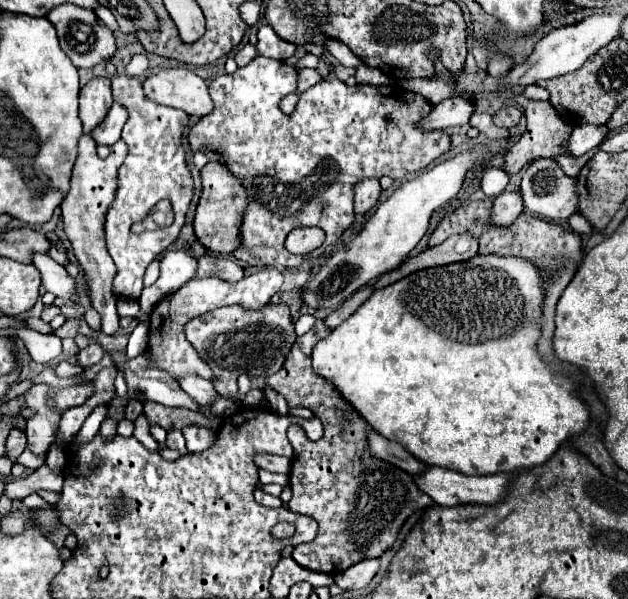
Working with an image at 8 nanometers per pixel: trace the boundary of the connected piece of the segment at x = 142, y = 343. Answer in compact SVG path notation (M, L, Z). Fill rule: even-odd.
M139 322L129 336L126 348L126 355L128 358L134 358L145 351L147 347L148 332L148 325L144 322Z

